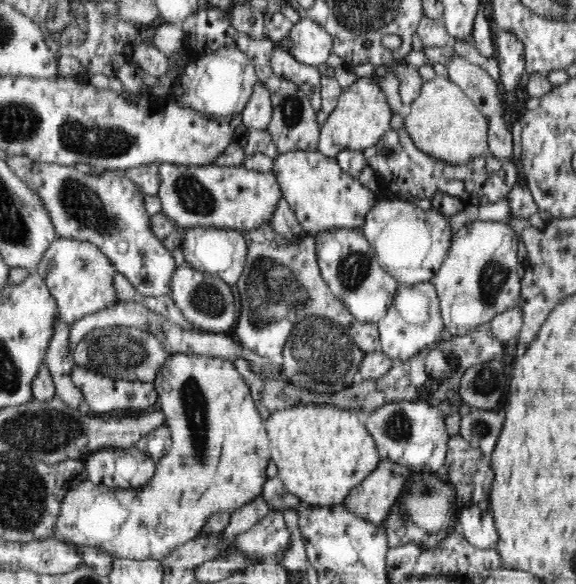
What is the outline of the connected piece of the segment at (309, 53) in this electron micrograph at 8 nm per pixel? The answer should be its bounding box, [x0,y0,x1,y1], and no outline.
[281,18,333,66]

